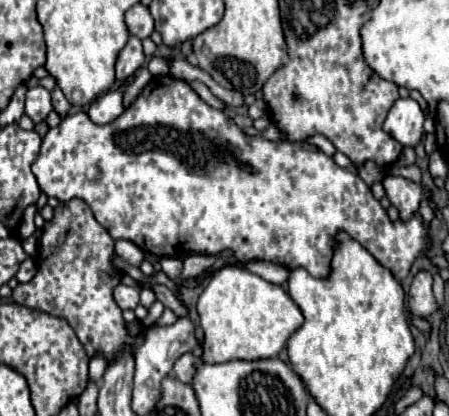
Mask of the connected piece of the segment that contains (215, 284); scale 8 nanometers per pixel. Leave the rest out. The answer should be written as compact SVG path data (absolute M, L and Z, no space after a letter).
M225 266L213 274L197 302L201 328L205 330L201 362L261 360L277 356L289 336L303 324L303 314L291 296L277 284L263 280L243 266Z

